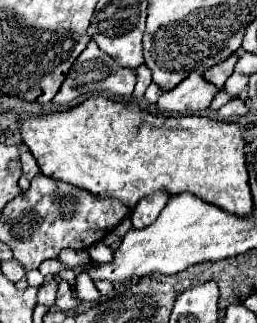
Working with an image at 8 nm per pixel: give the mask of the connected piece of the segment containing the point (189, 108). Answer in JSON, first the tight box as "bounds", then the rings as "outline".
{"bounds":[158,72,224,114],"outline":[[[194,72],[176,88],[164,92],[158,98],[158,108],[172,114],[194,114],[206,110],[220,90],[224,88],[214,88],[214,84],[208,84],[202,74]]]}

